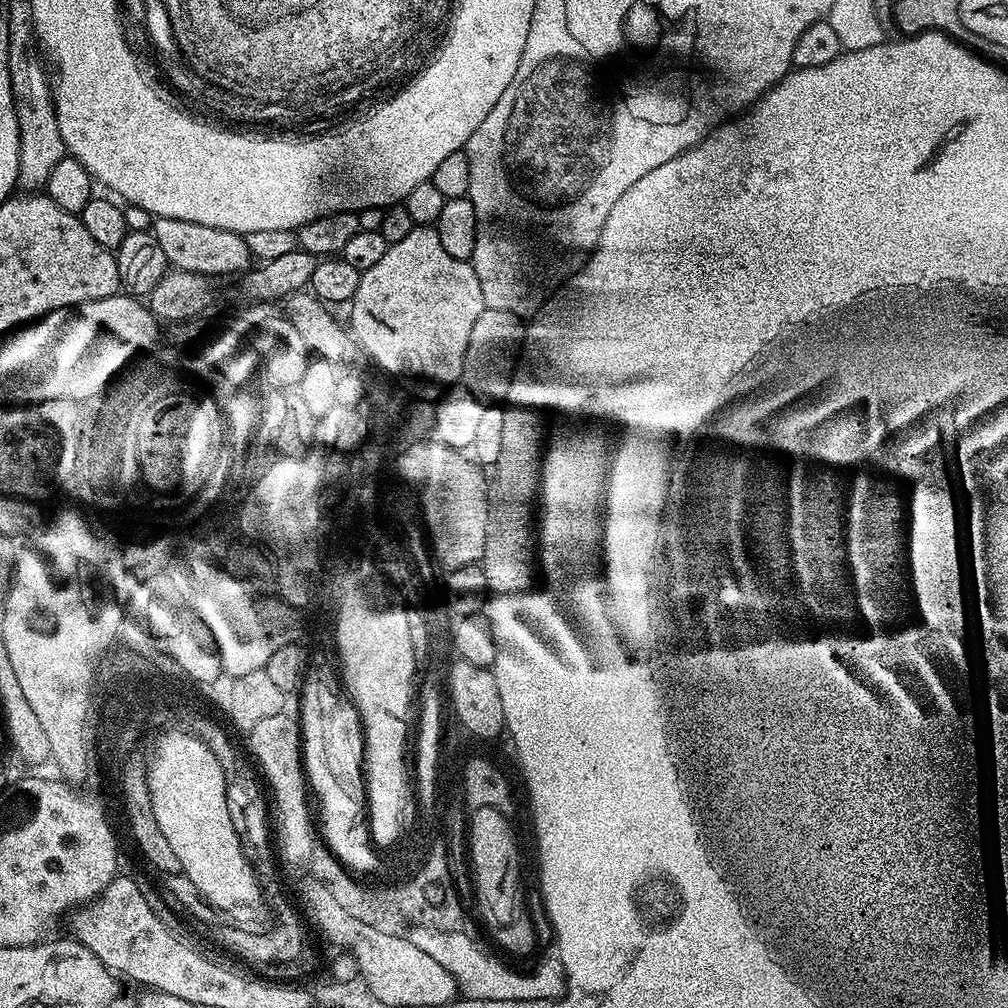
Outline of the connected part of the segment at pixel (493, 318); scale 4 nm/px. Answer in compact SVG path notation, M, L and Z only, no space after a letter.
M504 306L498 308L485 307L484 312L478 314L478 322L474 322L473 328L470 329L470 343L466 346L462 384L463 387L470 390L470 394L474 394L477 400L481 402L507 401L512 374L516 371L518 361L522 356L524 333L526 331L525 321L520 321L512 312L515 311Z

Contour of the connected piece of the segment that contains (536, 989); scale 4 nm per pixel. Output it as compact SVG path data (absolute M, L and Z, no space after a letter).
M429 926L429 928L407 929L406 935L410 942L414 942L414 946L418 946L418 950L426 950L426 954L430 954L430 958L434 958L434 962L438 962L438 966L442 966L442 970L450 973L456 979L457 989L470 999L554 999L563 997L566 991L566 977L559 959L544 960L537 966L533 976L523 976L520 972L511 972L498 957L483 952L466 933L467 931L464 930L443 932L442 929Z

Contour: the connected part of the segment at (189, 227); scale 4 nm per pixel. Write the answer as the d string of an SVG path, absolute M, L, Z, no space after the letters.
M161 216L155 217L151 223L151 234L154 238L158 238L162 254L166 254L169 265L175 271L215 278L215 276L228 276L231 272L244 274L249 271L253 263L254 259L247 248L245 237L239 232L218 230L214 226L198 226L198 222L182 222L178 218Z

